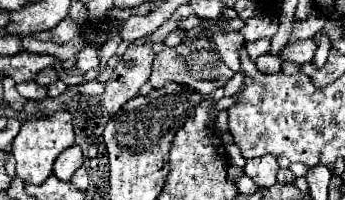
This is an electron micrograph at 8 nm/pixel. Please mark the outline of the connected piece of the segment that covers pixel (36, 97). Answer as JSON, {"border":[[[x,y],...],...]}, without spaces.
{"border":[[[26,81],[26,83],[18,83],[16,85],[18,93],[30,101],[44,101],[48,99],[48,89],[42,85],[36,85],[34,81]]]}

